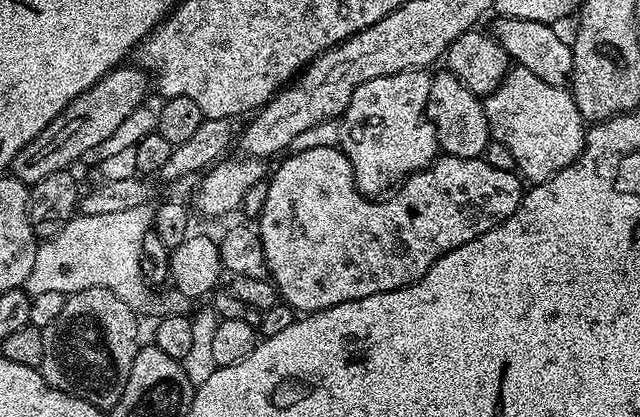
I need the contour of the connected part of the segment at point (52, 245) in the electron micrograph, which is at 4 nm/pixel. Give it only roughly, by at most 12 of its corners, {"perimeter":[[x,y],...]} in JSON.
{"perimeter":[[154,208],[75,215],[34,254],[29,296],[148,300]]}

